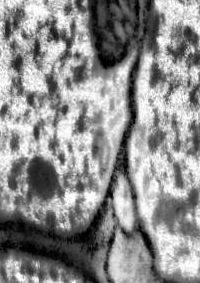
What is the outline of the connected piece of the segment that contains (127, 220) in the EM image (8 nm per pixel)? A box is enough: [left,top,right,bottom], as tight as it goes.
[110,168,138,234]

